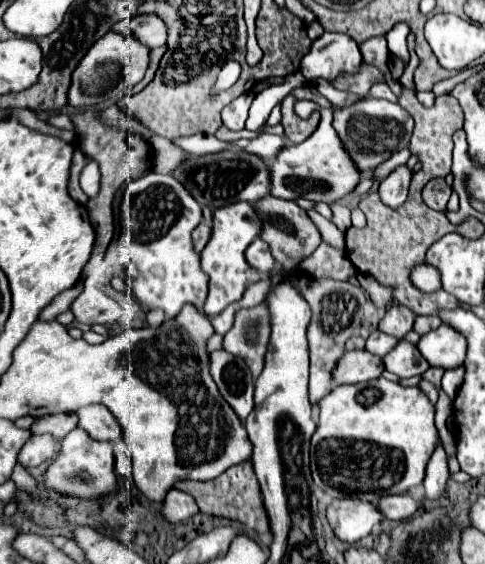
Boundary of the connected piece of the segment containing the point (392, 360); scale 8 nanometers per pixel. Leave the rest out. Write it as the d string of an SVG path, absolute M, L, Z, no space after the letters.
M399 341L393 351L389 351L383 357L385 369L399 375L399 377L413 377L421 375L429 369L429 363L425 363L425 357L417 353L417 347L409 341Z

